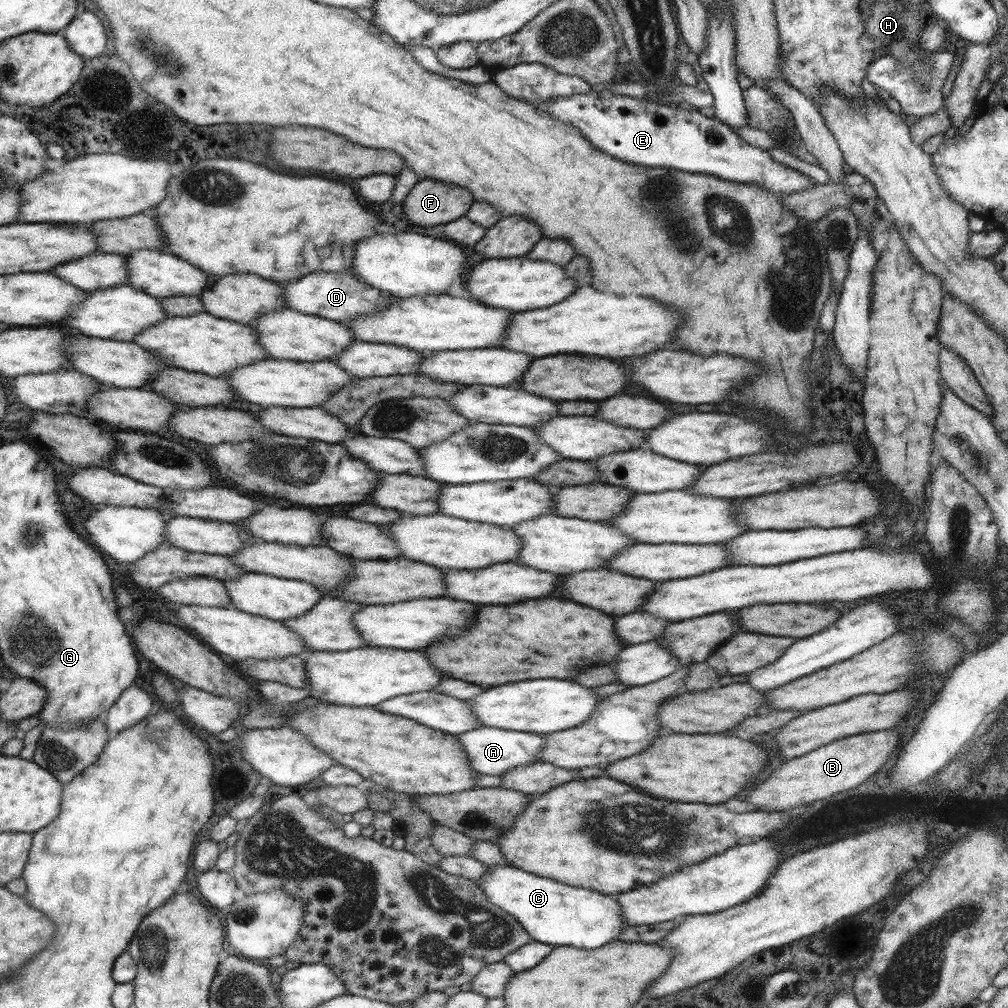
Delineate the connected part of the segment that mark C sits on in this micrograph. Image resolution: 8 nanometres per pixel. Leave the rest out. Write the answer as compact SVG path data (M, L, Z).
M503 864L488 866L488 872L476 882L485 893L485 900L508 912L525 928L533 941L589 951L616 942L626 927L620 905L615 900L616 894L561 884L561 881Z

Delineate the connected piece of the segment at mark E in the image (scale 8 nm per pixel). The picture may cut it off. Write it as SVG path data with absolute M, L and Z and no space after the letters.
M589 90L578 95L550 98L533 107L575 127L589 145L622 163L674 168L739 184L755 184L782 197L816 185L805 175L774 162L767 150L746 144L727 125L687 106L661 105L651 99L639 101L625 95Z

